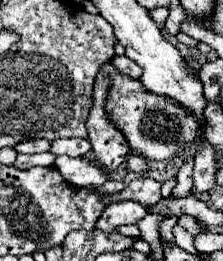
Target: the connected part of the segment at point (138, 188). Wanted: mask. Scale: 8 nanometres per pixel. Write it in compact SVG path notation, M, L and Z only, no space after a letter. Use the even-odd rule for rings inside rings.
M137 177L133 179L123 191L119 193L111 193L111 197L115 201L123 201L123 199L133 199L139 201L143 207L153 207L157 205L157 201L161 201L161 193L159 193L161 183L155 179L145 179L145 177Z

